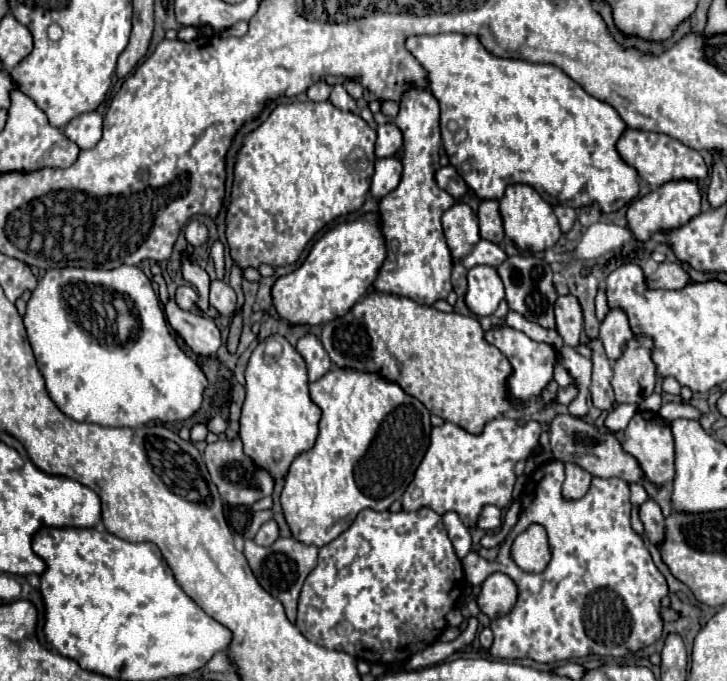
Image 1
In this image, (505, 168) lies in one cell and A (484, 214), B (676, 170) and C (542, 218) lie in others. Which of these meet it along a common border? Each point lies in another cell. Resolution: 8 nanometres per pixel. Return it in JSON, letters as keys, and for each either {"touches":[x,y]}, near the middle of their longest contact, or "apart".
{"A":{"touches":[490,199]},"B":{"touches":[624,159]},"C":{"touches":[530,187]}}

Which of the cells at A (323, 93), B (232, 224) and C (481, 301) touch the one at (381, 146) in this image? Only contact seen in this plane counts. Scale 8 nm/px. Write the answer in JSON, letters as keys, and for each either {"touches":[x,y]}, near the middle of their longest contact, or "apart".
{"A":"apart","B":{"touches":[374,143]},"C":"apart"}

